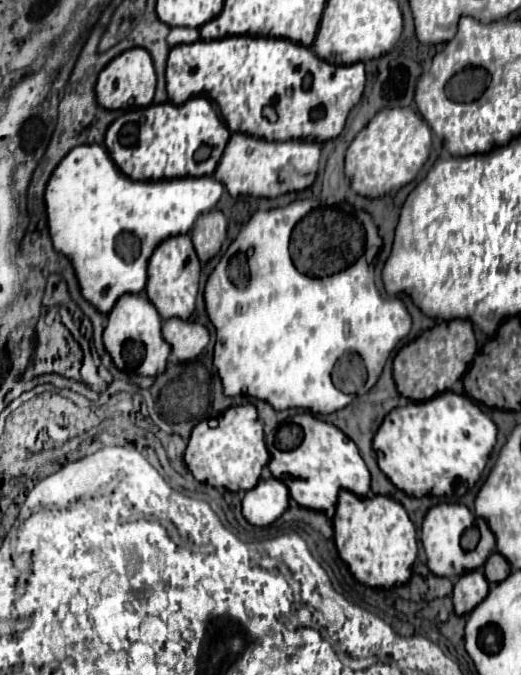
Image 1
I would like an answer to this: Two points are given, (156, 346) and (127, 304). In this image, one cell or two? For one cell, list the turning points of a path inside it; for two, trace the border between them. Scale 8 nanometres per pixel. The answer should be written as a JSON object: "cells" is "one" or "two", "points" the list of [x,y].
{"cells":"one","points":[[149,319]]}

